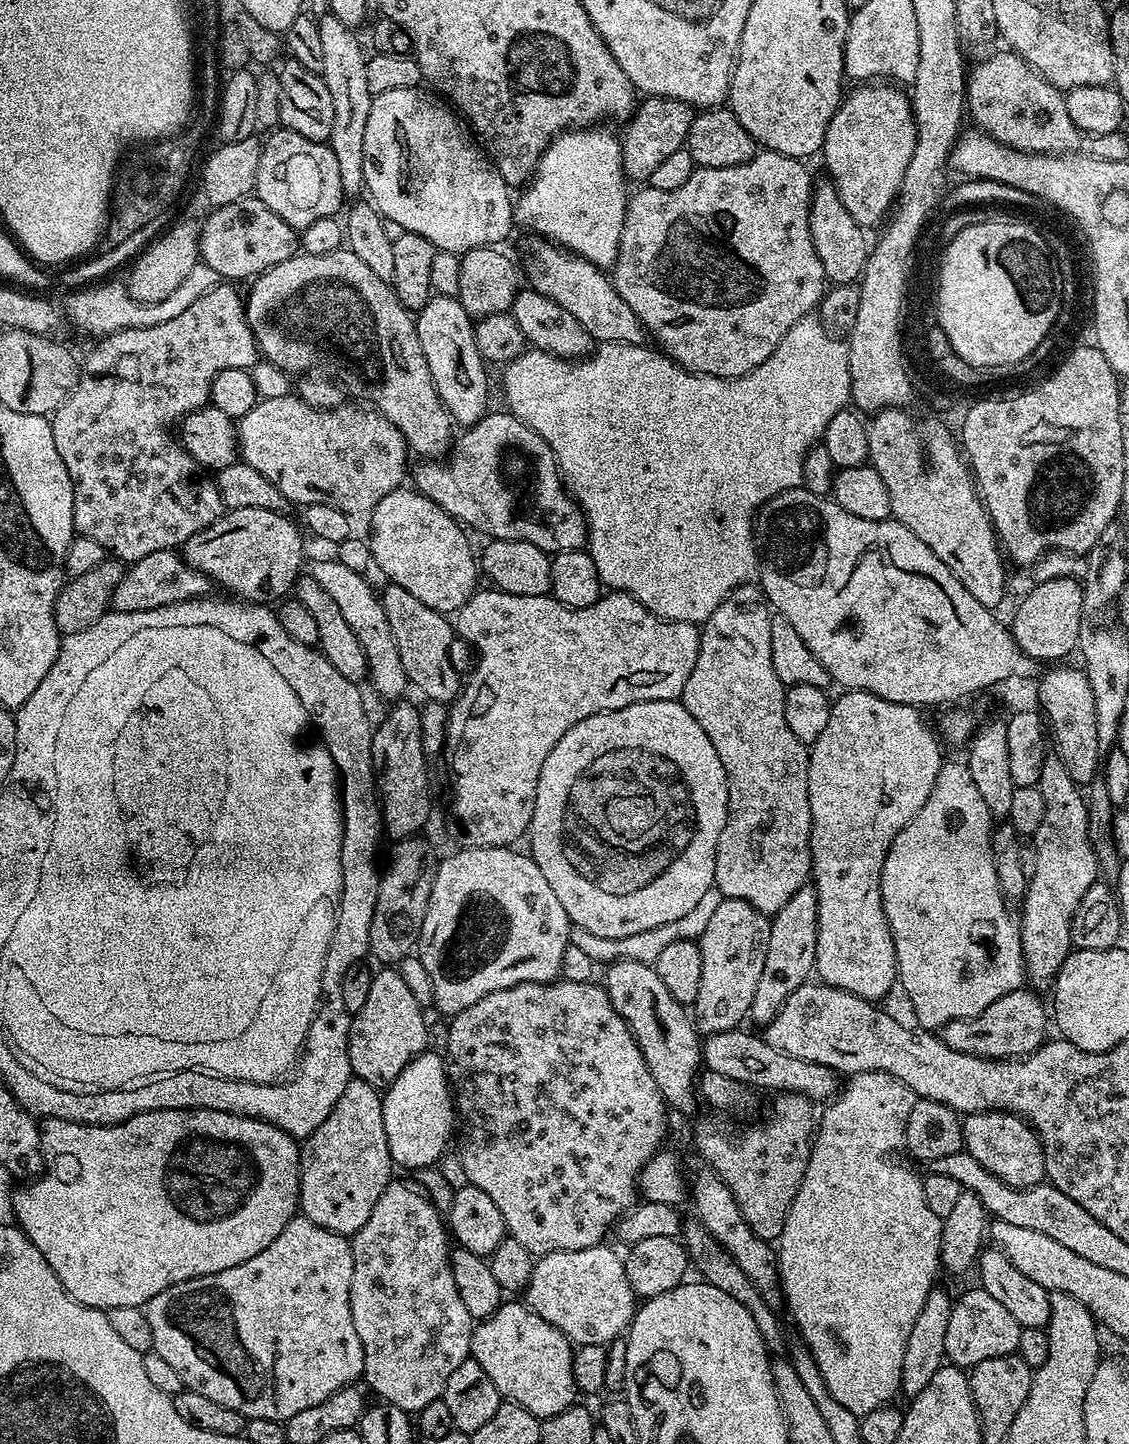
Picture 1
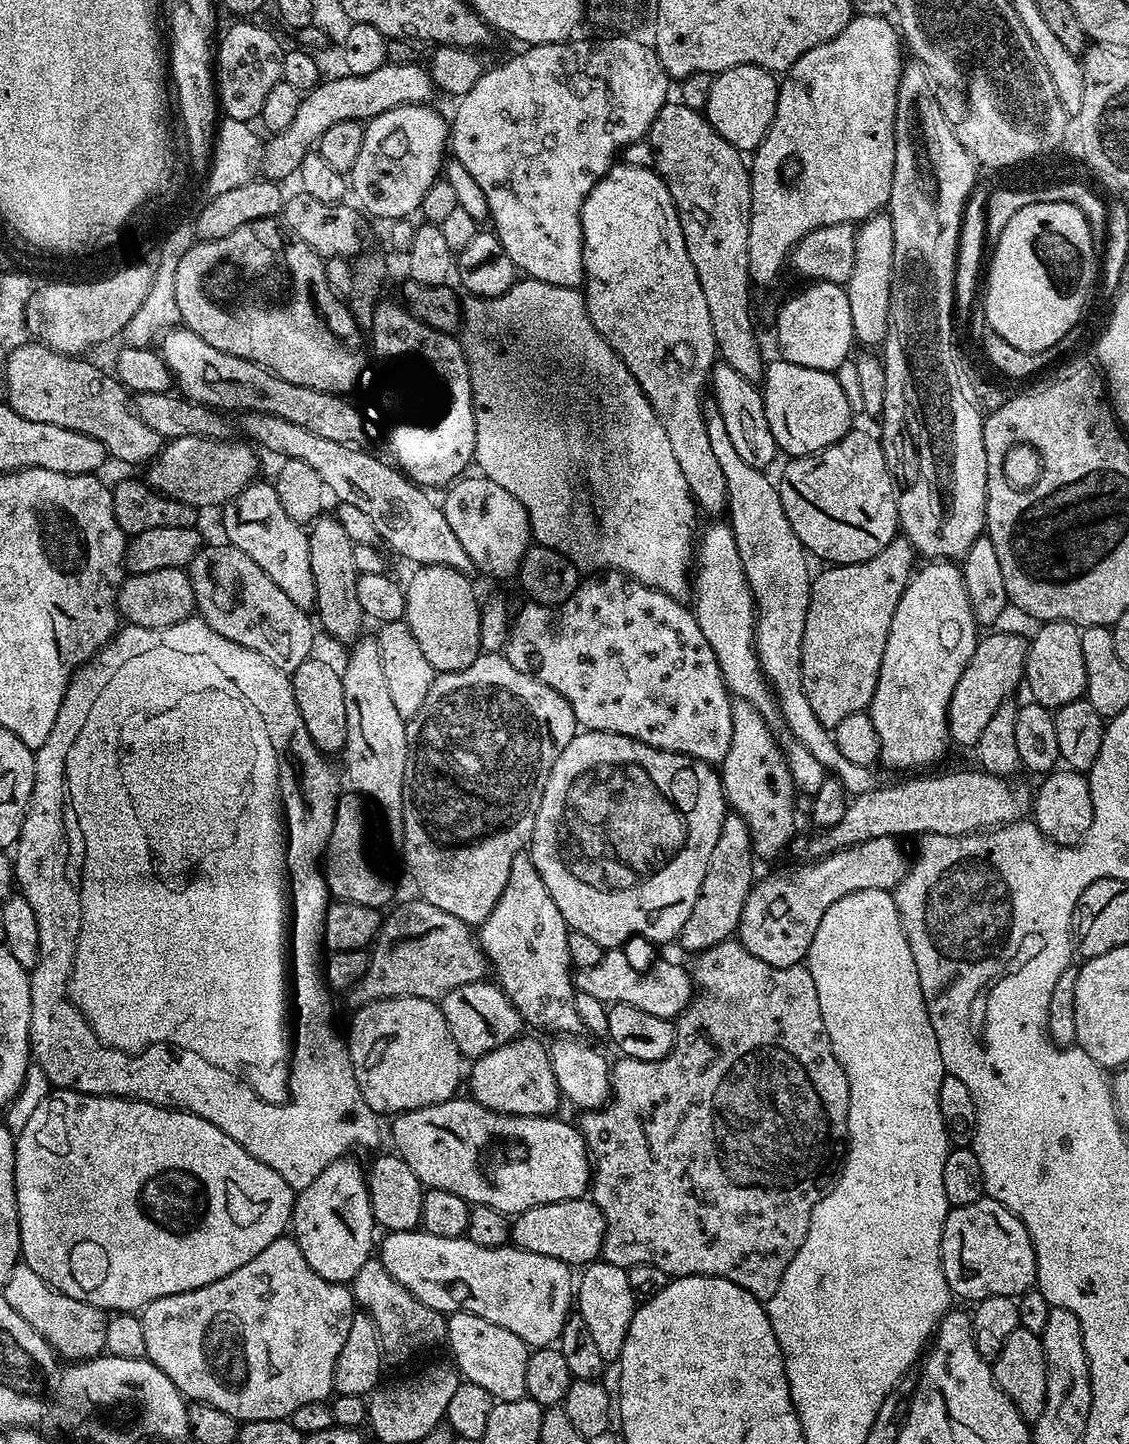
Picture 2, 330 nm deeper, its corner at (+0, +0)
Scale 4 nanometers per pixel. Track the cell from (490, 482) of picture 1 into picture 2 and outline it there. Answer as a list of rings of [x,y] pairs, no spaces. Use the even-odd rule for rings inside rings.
[[[183,326],[170,328],[163,333],[158,340],[158,351],[172,372],[175,387],[197,404],[207,404],[217,410],[240,408],[249,412],[274,414],[278,418],[286,418],[286,422],[294,422],[294,426],[306,426],[310,434],[330,438],[330,442],[353,446],[361,443],[364,420],[359,410],[343,395],[294,386],[294,382],[278,378],[267,368],[210,346],[210,342],[198,338],[198,334]]]

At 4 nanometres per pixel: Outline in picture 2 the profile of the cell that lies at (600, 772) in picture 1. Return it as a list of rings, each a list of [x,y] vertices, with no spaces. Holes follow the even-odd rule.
[[[580,730],[568,743],[566,750],[558,754],[554,770],[550,770],[550,778],[546,778],[542,806],[538,806],[538,818],[532,831],[530,855],[534,866],[538,866],[538,874],[542,874],[542,882],[546,882],[546,890],[550,890],[550,898],[554,898],[558,910],[562,910],[562,918],[568,923],[571,931],[586,934],[586,938],[594,938],[594,942],[598,942],[598,946],[605,950],[627,945],[626,942],[631,936],[645,936],[648,940],[675,941],[682,926],[686,926],[686,918],[690,918],[690,910],[694,910],[694,902],[698,902],[702,878],[706,878],[706,866],[710,862],[710,854],[714,854],[714,846],[718,843],[718,834],[722,830],[725,815],[726,793],[722,776],[713,765],[677,752],[646,746],[646,742],[638,742],[622,734]]]

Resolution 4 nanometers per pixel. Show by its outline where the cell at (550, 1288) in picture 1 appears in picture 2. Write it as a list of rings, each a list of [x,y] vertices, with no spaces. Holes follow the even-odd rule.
[[[423,1230],[388,1232],[385,1237],[378,1244],[378,1259],[402,1287],[418,1298],[418,1302],[430,1306],[435,1312],[469,1312],[478,1318],[486,1318],[486,1322],[494,1322],[494,1326],[502,1326],[502,1330],[510,1330],[510,1334],[518,1334],[518,1338],[522,1338],[522,1342],[532,1350],[547,1348],[559,1341],[562,1326],[574,1308],[574,1274],[572,1278],[573,1269],[558,1258],[530,1253],[515,1246],[478,1246],[464,1236],[438,1238],[438,1234]]]

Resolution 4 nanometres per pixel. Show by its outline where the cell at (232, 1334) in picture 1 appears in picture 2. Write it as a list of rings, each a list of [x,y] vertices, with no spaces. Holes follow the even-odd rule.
[[[285,1234],[279,1236],[262,1254],[257,1254],[255,1258],[250,1258],[246,1266],[238,1266],[234,1274],[226,1274],[226,1278],[218,1278],[218,1282],[210,1282],[210,1286],[202,1286],[198,1290],[186,1290],[182,1294],[170,1294],[166,1298],[158,1298],[150,1302],[142,1309],[140,1321],[142,1322],[142,1331],[146,1337],[146,1359],[189,1401],[198,1404],[209,1404],[226,1414],[230,1414],[237,1422],[246,1420],[261,1420],[262,1418],[274,1418],[275,1420],[287,1420],[298,1410],[298,1406],[306,1406],[306,1402],[318,1402],[319,1400],[328,1400],[333,1395],[334,1389],[334,1366],[338,1354],[342,1354],[342,1346],[350,1334],[350,1322],[353,1316],[357,1315],[358,1305],[356,1299],[352,1297],[352,1289],[348,1284],[335,1284],[322,1274],[314,1274],[310,1270],[310,1262],[306,1262],[306,1254],[298,1246],[298,1242],[291,1235]]]

